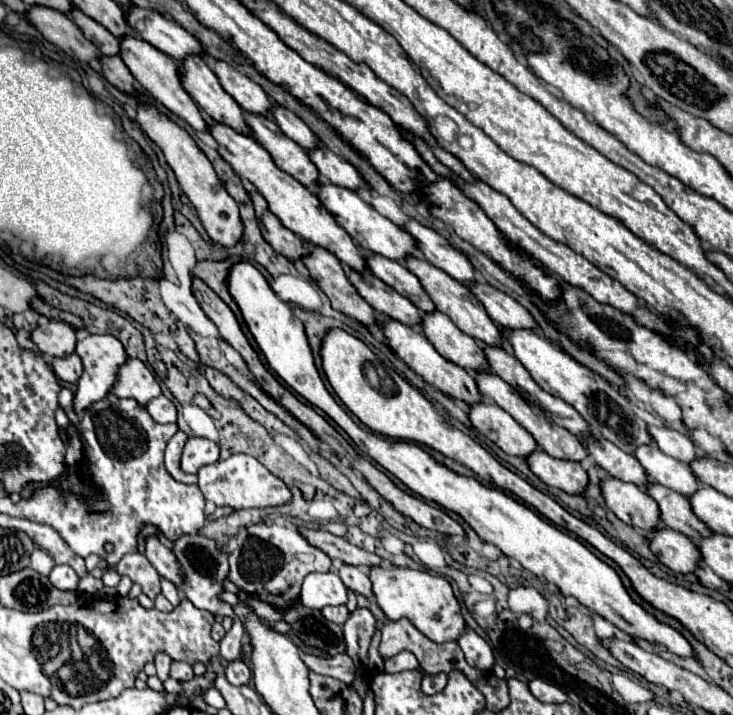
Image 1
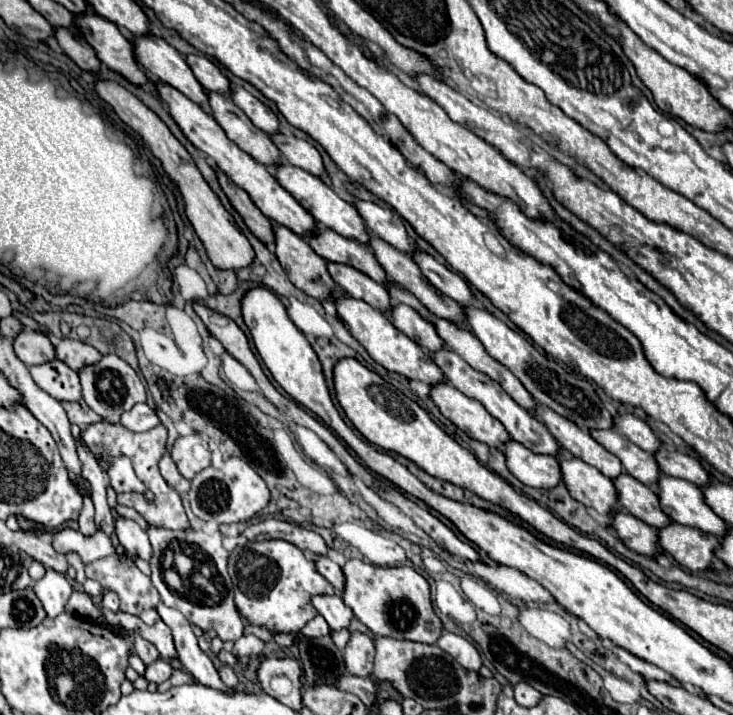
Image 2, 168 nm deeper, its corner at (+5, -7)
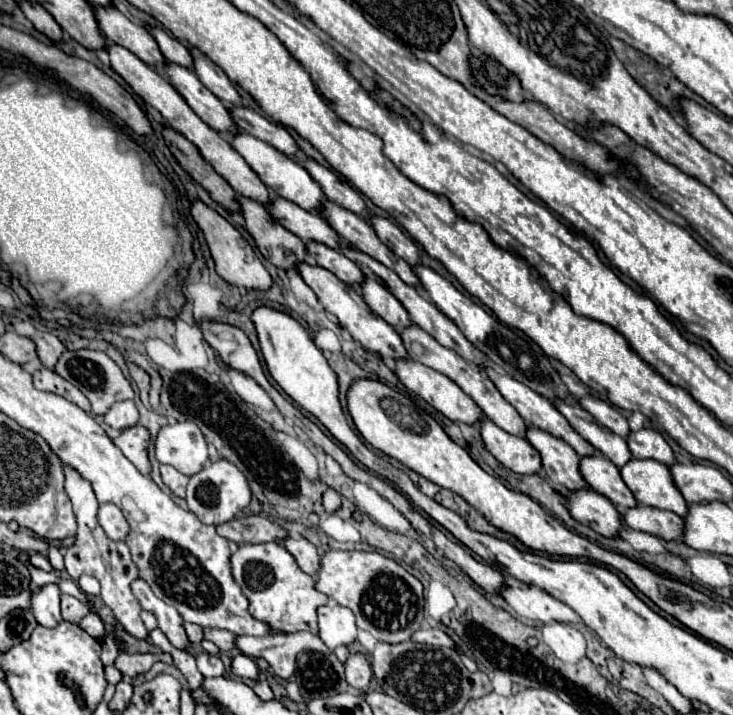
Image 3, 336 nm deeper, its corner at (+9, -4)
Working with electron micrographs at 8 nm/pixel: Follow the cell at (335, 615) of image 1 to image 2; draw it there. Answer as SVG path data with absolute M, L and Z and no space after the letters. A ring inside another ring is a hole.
M318 614L316 618L312 618L302 630L300 630L302 636L310 636L310 638L322 638L326 634L330 634L330 626L326 624L326 620Z

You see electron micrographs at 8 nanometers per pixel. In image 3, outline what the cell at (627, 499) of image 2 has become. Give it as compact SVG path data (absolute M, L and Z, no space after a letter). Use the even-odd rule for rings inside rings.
M594 453L588 457L580 457L580 475L596 493L610 499L614 505L630 507L636 505L634 495L626 485L622 485L622 477L618 477L618 467L612 461L606 461L602 453Z

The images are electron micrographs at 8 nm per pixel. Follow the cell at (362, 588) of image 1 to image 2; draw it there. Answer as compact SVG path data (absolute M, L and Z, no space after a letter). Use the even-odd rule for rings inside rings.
M312 556L312 558L318 564L318 572L322 572L322 576L336 588L336 592L342 592L344 588L342 568L336 562L332 562L328 556Z

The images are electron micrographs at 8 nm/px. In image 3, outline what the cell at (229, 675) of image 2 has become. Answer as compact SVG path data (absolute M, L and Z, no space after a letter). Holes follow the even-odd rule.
M202 651L202 653L196 655L196 665L198 665L198 671L204 677L220 677L220 675L224 675L224 665L222 665L218 655L208 655L206 651Z

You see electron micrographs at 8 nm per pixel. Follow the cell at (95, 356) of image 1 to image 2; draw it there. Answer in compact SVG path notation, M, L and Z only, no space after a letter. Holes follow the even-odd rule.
M66 338L60 344L56 344L56 358L60 358L72 370L84 370L86 366L96 364L102 358L102 354L94 346L82 342L82 340Z

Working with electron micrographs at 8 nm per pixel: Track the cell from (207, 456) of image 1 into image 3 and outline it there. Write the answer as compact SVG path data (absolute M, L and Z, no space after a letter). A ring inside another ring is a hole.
M192 421L164 425L158 431L154 453L160 463L172 465L184 475L196 475L208 459L204 435Z

